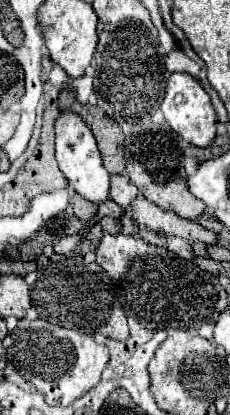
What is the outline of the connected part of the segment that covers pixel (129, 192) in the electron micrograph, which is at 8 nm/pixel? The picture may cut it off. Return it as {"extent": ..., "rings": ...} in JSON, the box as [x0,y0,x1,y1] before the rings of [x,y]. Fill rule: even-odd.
{"extent":[109,175,139,209],"rings":[[[111,175],[111,189],[109,189],[109,193],[111,193],[111,199],[125,209],[137,197],[139,189],[129,181],[127,175]]]}

